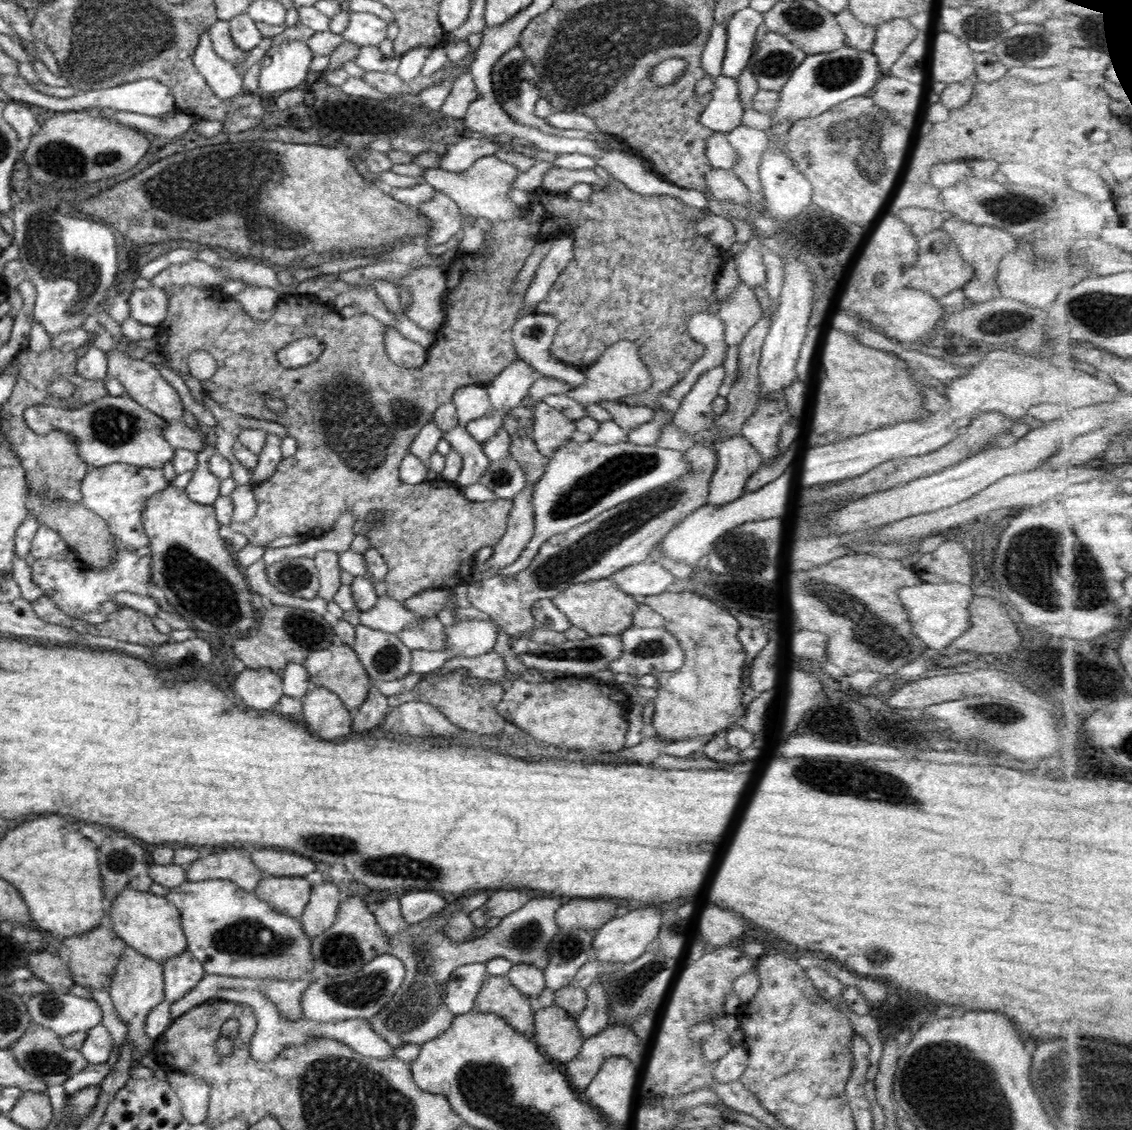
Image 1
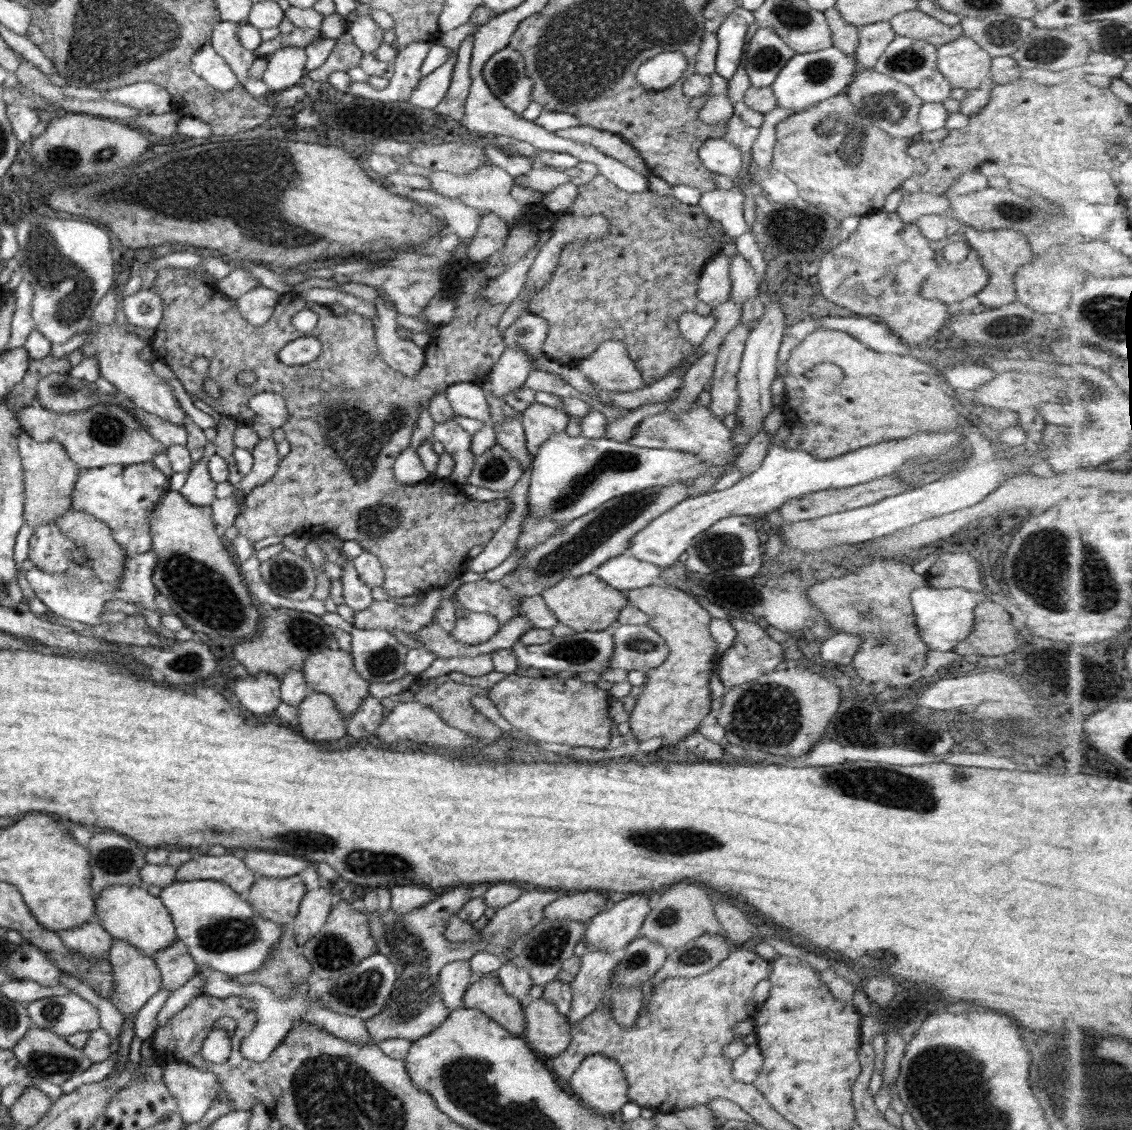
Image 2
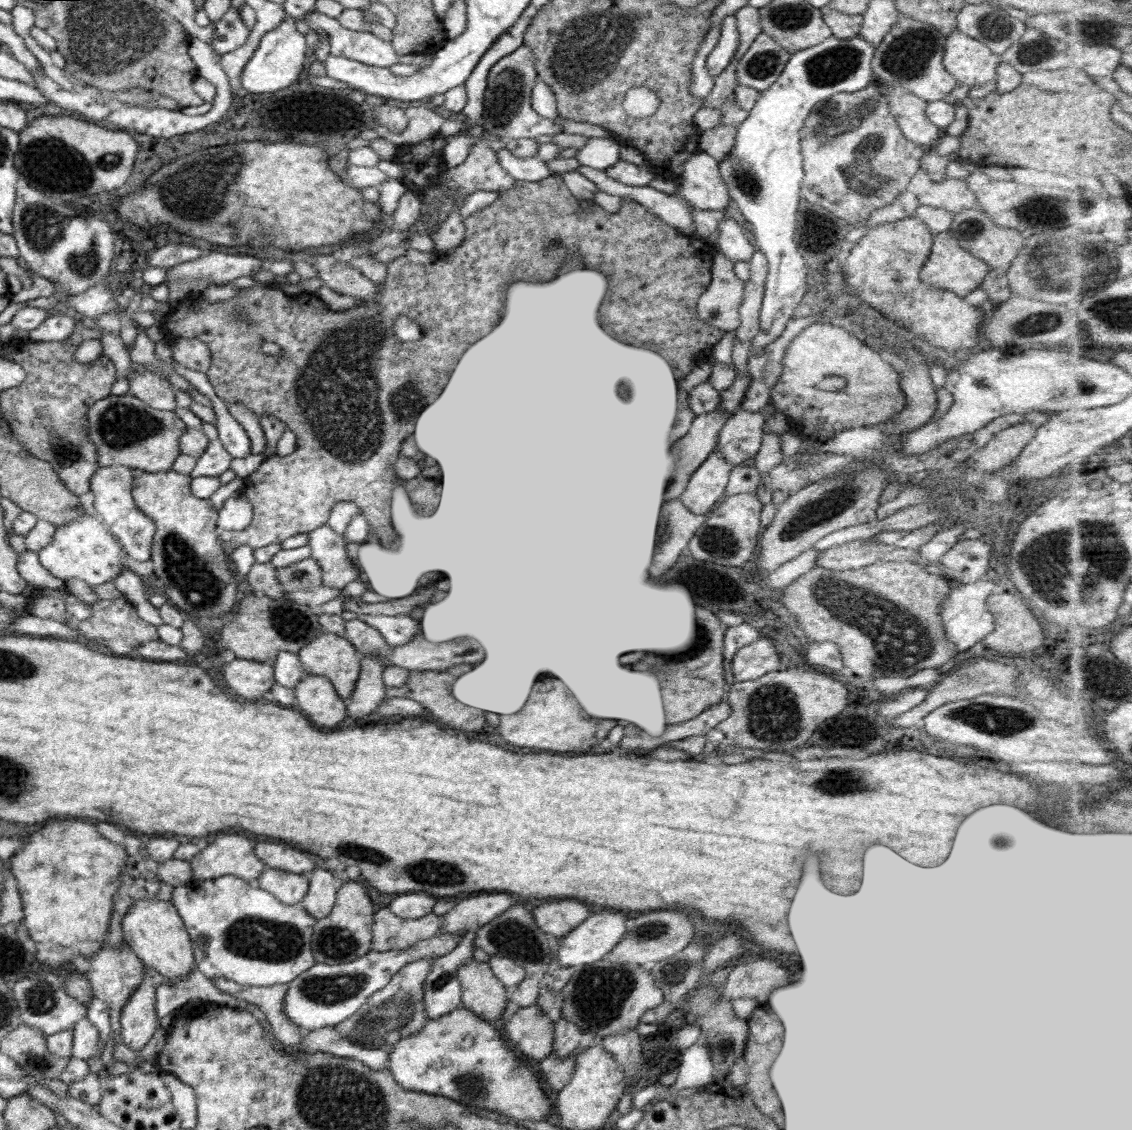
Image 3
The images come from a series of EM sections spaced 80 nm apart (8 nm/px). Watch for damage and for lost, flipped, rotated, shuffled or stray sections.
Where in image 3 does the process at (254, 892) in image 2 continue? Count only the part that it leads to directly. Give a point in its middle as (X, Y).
(290, 888)

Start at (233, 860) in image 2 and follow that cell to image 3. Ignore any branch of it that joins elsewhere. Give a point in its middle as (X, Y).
(229, 854)

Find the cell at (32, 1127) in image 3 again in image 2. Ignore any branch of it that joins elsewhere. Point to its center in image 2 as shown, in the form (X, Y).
(33, 1105)

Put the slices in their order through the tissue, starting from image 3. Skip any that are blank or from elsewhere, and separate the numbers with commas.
3, 1, 2

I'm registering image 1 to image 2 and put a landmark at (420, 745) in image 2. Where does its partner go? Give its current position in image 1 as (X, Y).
(427, 747)

